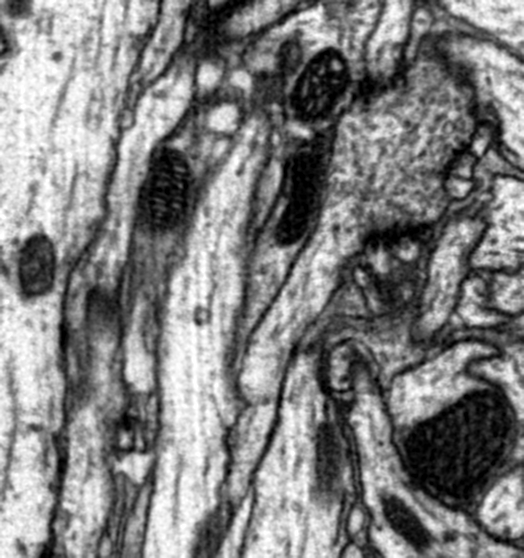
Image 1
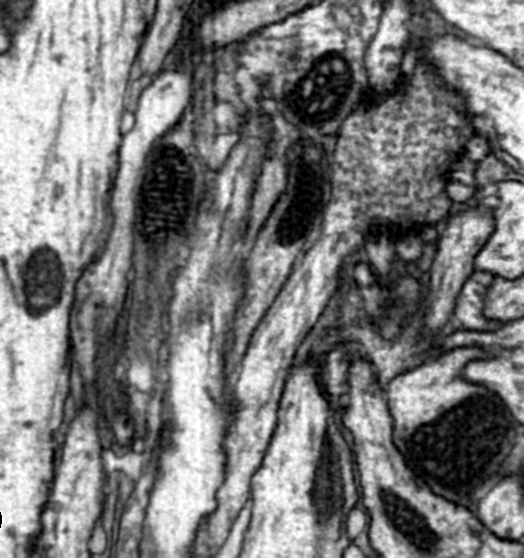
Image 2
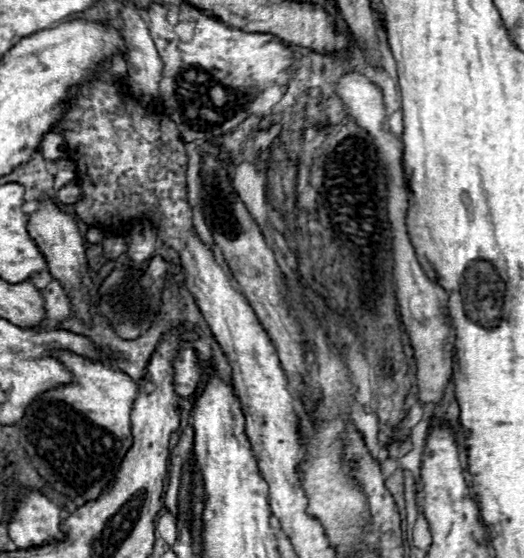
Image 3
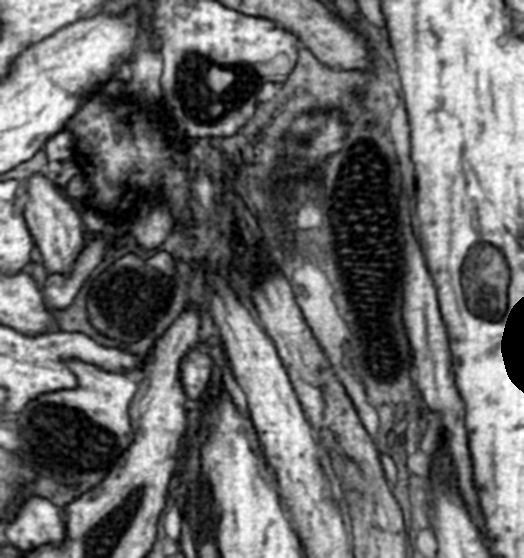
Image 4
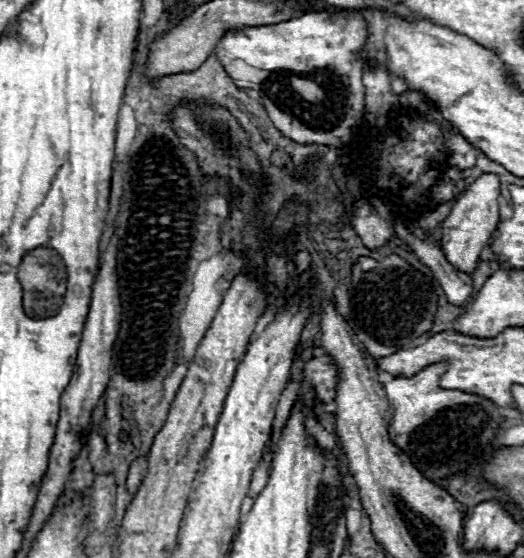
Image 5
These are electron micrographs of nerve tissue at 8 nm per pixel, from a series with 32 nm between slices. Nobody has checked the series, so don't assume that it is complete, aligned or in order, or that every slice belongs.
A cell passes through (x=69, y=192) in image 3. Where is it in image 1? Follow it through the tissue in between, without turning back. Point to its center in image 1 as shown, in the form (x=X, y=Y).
(x=458, y=188)

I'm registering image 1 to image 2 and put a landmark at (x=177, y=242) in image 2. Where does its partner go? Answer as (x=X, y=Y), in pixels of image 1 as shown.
(x=175, y=242)

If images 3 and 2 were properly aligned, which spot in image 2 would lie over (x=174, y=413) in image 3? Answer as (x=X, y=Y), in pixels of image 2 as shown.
(x=346, y=413)

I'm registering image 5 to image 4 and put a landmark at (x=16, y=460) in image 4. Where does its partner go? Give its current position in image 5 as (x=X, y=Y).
(x=511, y=459)

